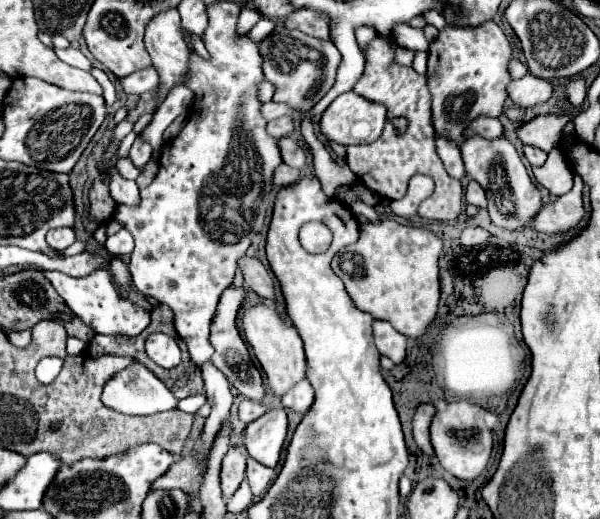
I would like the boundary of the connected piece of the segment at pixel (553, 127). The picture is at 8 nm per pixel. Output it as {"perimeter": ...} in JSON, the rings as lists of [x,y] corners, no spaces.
{"perimeter":[[[573,110],[539,114],[533,120],[517,126],[515,132],[523,144],[531,144],[545,152],[551,152],[559,144],[561,130],[565,128],[565,124],[571,122],[571,118],[573,118]]]}

